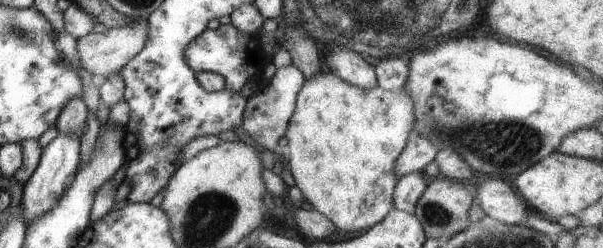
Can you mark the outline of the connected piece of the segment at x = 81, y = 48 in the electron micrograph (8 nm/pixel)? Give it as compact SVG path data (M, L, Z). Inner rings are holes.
M138 19L124 26L106 29L102 33L88 33L76 39L76 52L80 67L90 74L106 77L110 73L119 71L147 41L147 19Z

